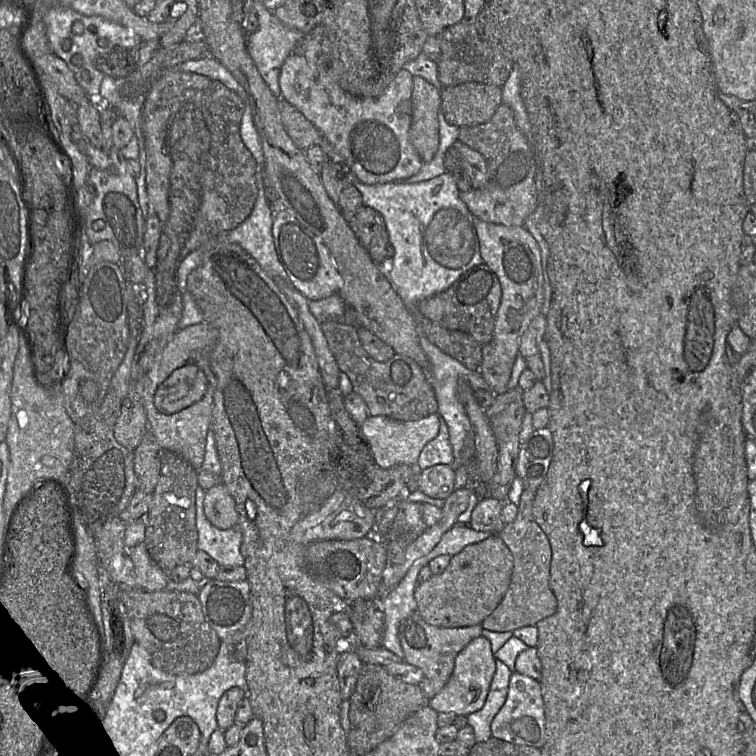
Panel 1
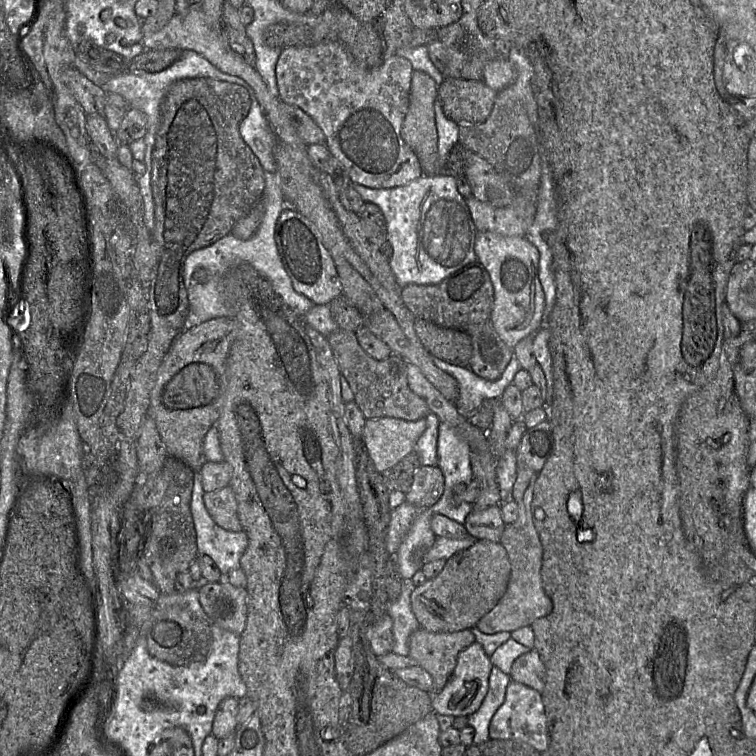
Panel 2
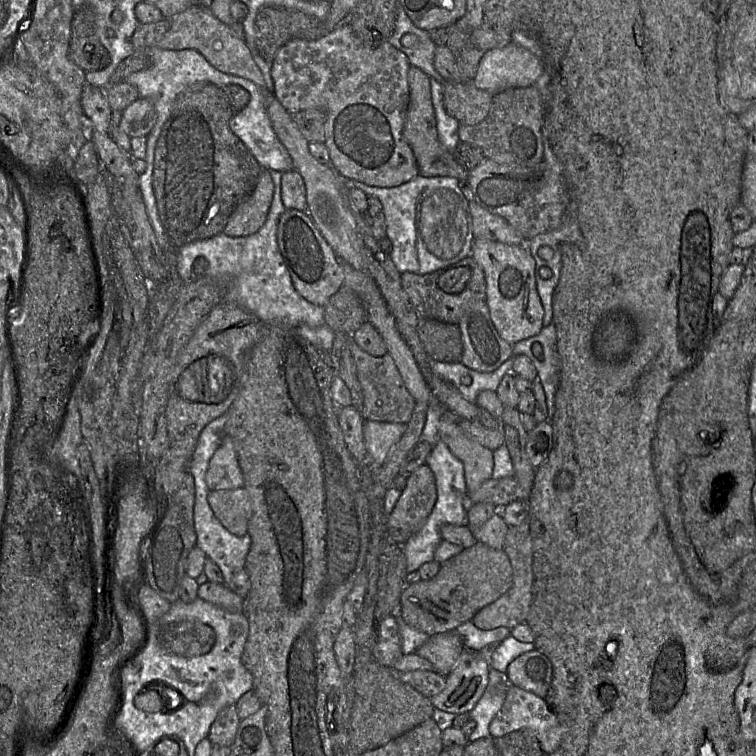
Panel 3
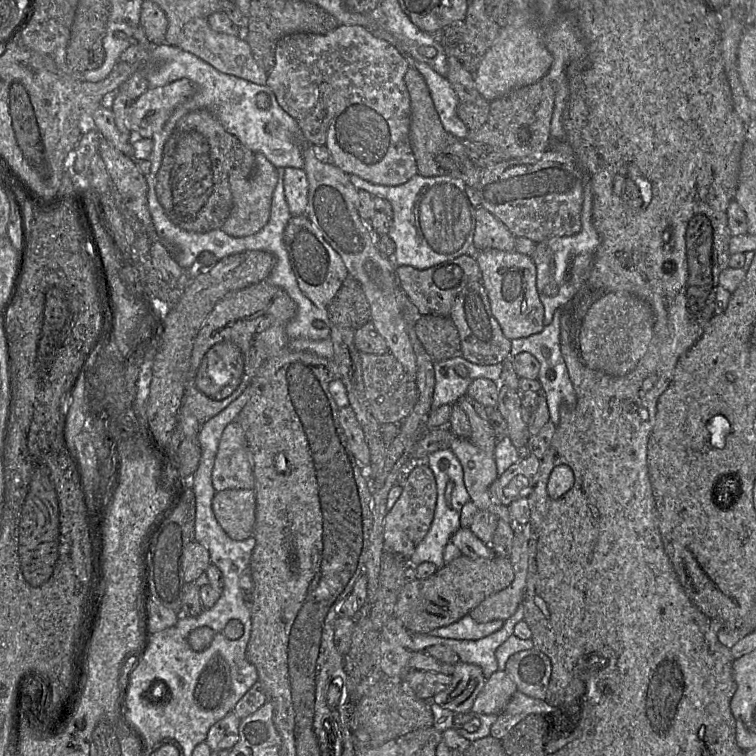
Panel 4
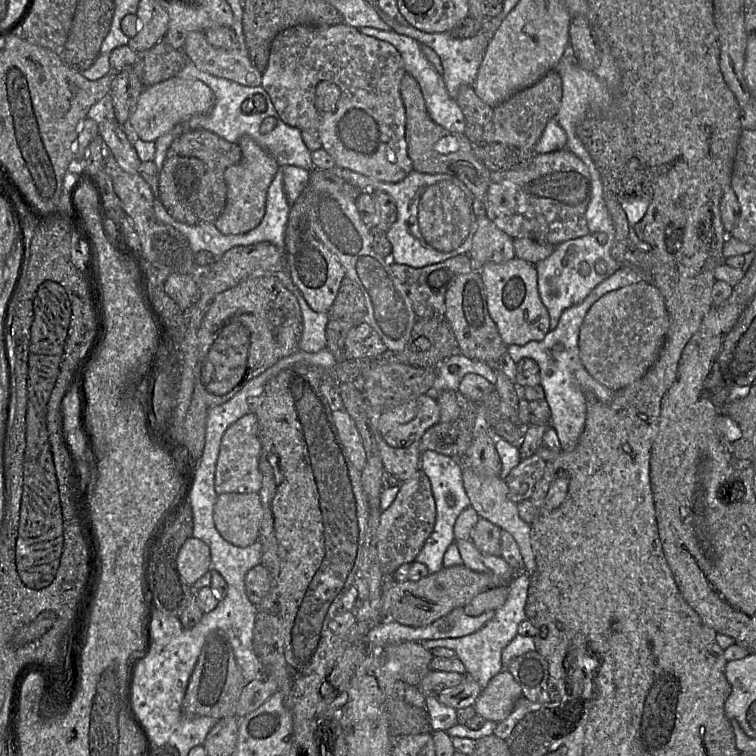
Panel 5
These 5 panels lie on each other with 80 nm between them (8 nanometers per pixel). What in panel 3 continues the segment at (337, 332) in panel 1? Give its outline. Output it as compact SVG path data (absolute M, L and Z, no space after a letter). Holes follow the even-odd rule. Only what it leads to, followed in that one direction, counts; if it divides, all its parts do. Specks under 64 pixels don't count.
M349 337L349 349L355 362L356 374L363 393L363 406L360 410L365 420L406 424L412 416L416 400L408 391L394 359L388 353L376 357L362 350Z

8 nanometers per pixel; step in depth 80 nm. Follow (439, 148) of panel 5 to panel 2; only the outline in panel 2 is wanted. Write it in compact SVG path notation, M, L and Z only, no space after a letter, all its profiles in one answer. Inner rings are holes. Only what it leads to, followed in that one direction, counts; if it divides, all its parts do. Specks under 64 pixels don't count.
M414 70L412 73L409 109L405 116L401 136L405 143L416 154L423 175L435 176L439 173L448 173L440 170L438 160L438 133L435 121L434 103L438 98L438 86L425 72Z

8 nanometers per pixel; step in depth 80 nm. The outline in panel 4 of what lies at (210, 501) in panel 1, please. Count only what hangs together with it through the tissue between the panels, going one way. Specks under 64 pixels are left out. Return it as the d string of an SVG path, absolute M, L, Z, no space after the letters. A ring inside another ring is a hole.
M226 489L216 492L212 510L219 525L231 539L243 541L253 536L256 521L254 489Z

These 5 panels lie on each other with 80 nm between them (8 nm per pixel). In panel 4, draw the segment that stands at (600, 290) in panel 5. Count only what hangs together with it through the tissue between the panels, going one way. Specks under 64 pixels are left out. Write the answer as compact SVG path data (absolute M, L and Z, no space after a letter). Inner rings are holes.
M563 309L556 310L552 322L544 327L540 333L527 338L512 340L509 356L512 360L520 353L529 353L539 362L540 370L537 380L541 384L541 392L547 401L549 421L555 425L559 423L560 406L566 404L567 407L575 407L577 402L576 393L560 349L560 319L562 313Z

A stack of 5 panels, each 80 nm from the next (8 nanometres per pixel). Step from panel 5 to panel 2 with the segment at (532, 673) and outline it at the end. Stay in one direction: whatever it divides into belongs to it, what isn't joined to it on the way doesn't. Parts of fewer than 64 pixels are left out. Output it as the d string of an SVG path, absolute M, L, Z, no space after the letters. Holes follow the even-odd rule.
M531 649L520 655L511 665L509 673L511 680L524 684L540 694L546 681L546 670L538 652Z

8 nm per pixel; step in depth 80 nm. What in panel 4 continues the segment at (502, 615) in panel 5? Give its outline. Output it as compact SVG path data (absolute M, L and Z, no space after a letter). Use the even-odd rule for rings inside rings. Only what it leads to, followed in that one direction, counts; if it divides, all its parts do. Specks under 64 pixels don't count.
M521 602L515 613L504 621L502 628L489 636L478 640L439 638L436 639L436 643L427 645L427 648L434 645L445 645L452 648L458 654L460 661L479 666L487 680L498 670L495 656L497 648L513 634L515 625L523 617L523 604Z

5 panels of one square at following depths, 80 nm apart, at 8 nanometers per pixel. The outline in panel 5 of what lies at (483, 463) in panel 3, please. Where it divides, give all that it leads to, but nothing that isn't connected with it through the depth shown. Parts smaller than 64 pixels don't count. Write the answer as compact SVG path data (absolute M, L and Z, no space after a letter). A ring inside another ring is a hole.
M463 467L463 485L470 499L471 506L479 517L509 532L515 539L523 558L526 573L530 576L536 569L535 557L530 541L530 524L523 521L518 513L517 503L510 498L508 487L500 476L479 476L471 469Z

